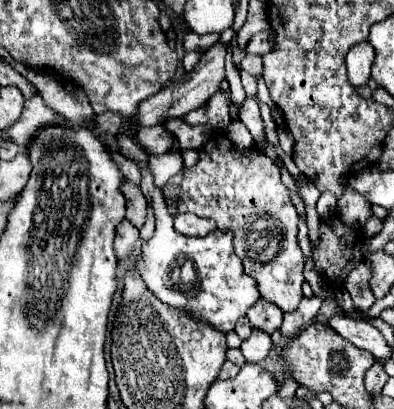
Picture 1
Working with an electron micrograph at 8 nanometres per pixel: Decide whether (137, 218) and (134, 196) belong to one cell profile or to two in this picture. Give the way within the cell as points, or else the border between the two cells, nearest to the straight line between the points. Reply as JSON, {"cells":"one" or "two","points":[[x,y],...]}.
{"cells":"one","points":[[138,207]]}

